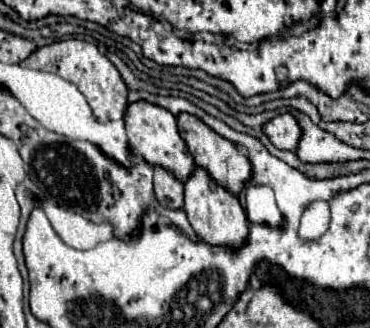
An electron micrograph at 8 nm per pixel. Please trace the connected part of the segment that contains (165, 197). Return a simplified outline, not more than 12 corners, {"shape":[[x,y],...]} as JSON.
{"shape":[[154,165],[154,193],[162,207],[180,209],[182,181]]}

